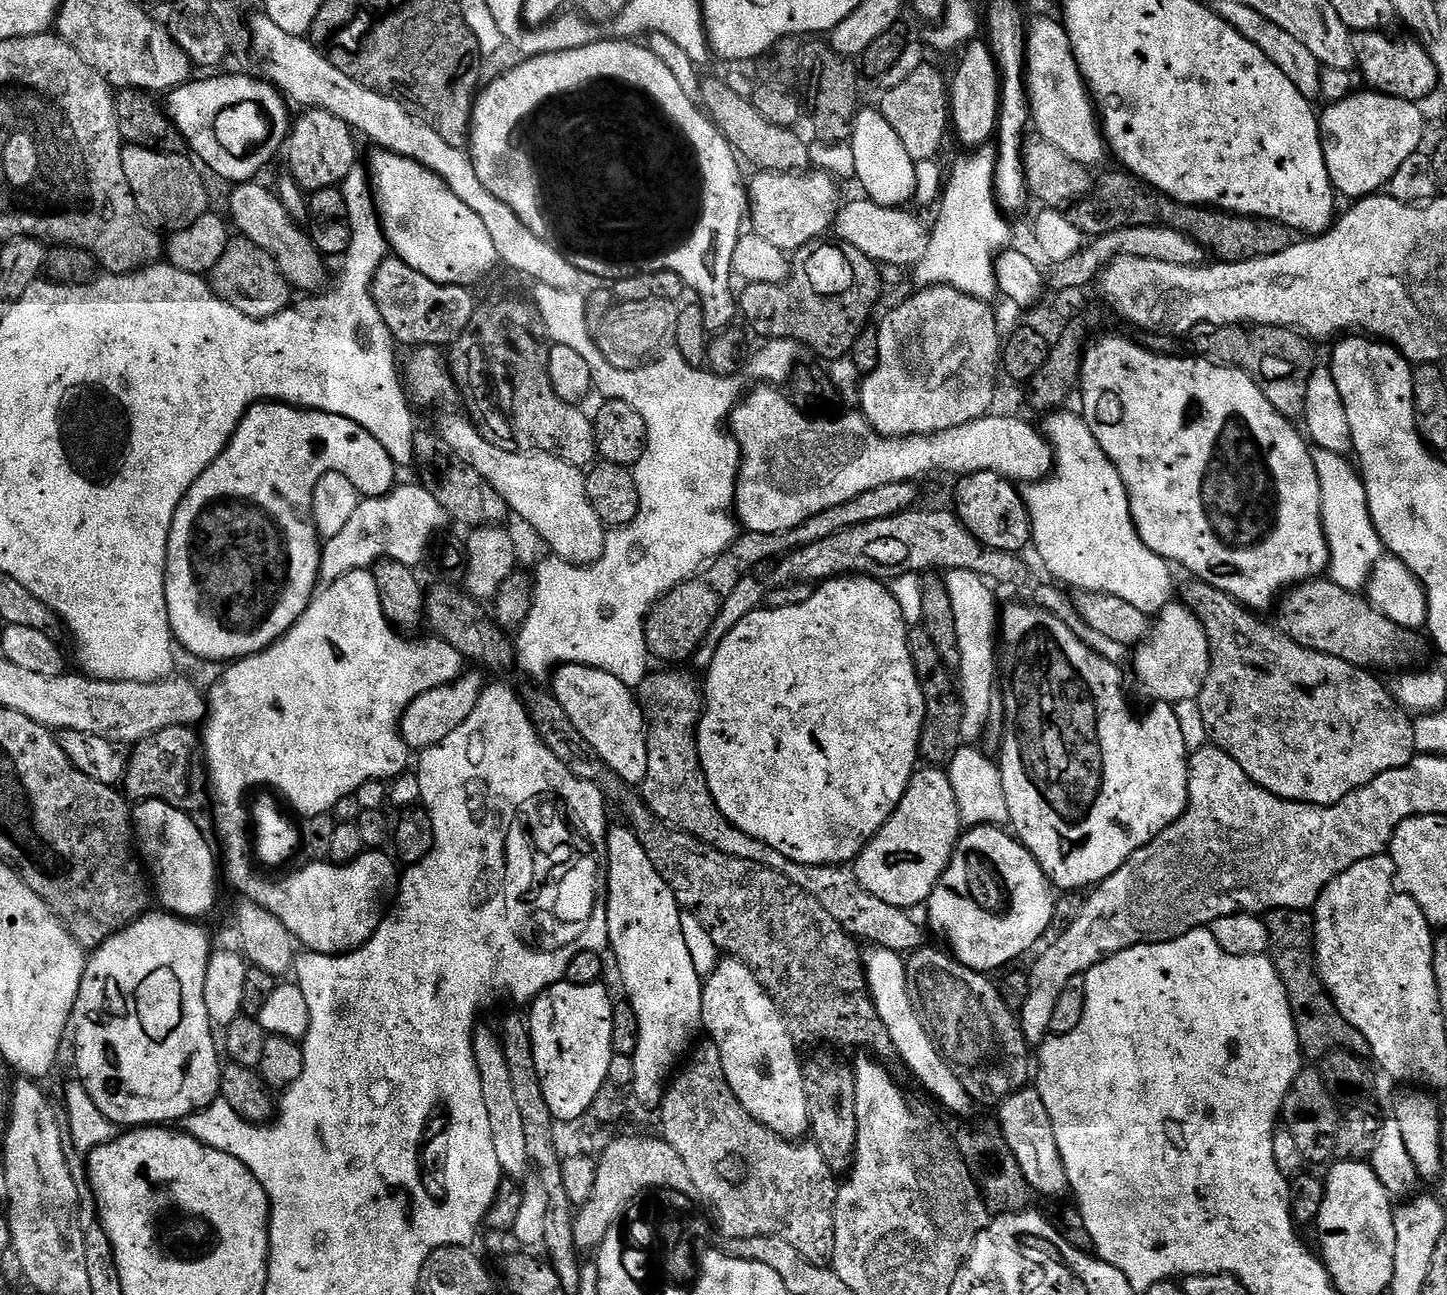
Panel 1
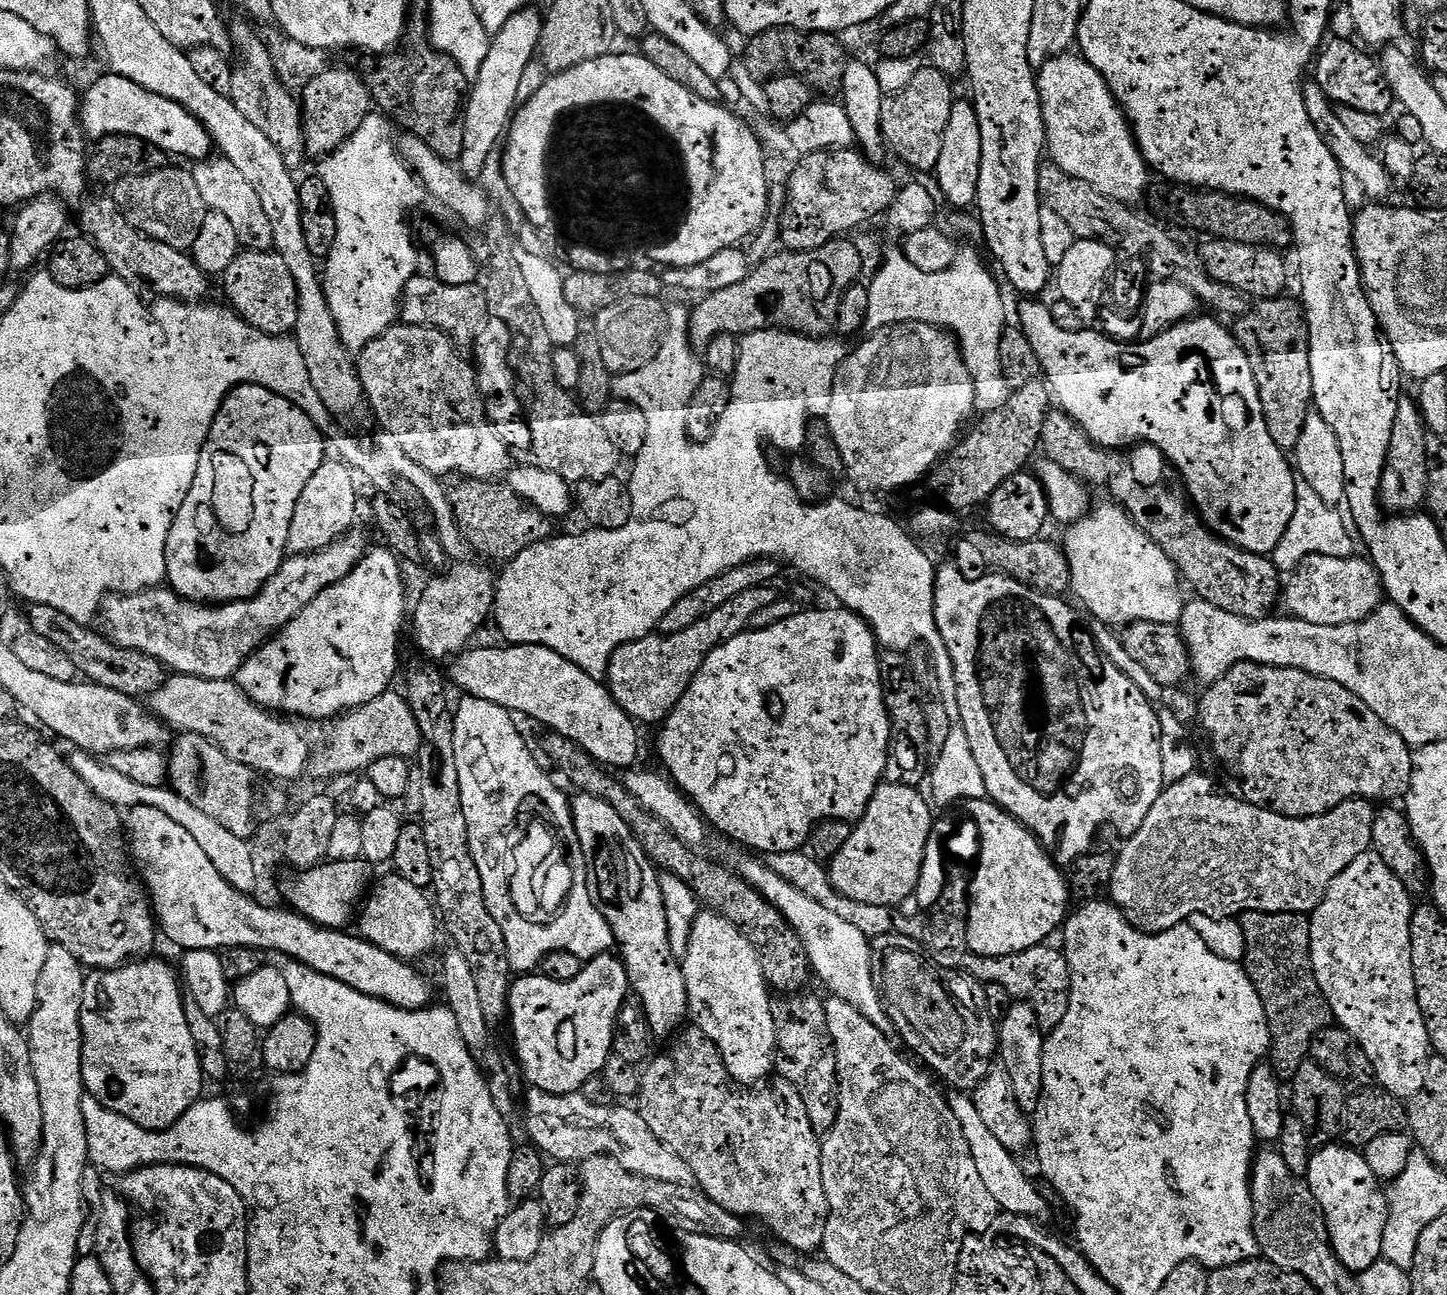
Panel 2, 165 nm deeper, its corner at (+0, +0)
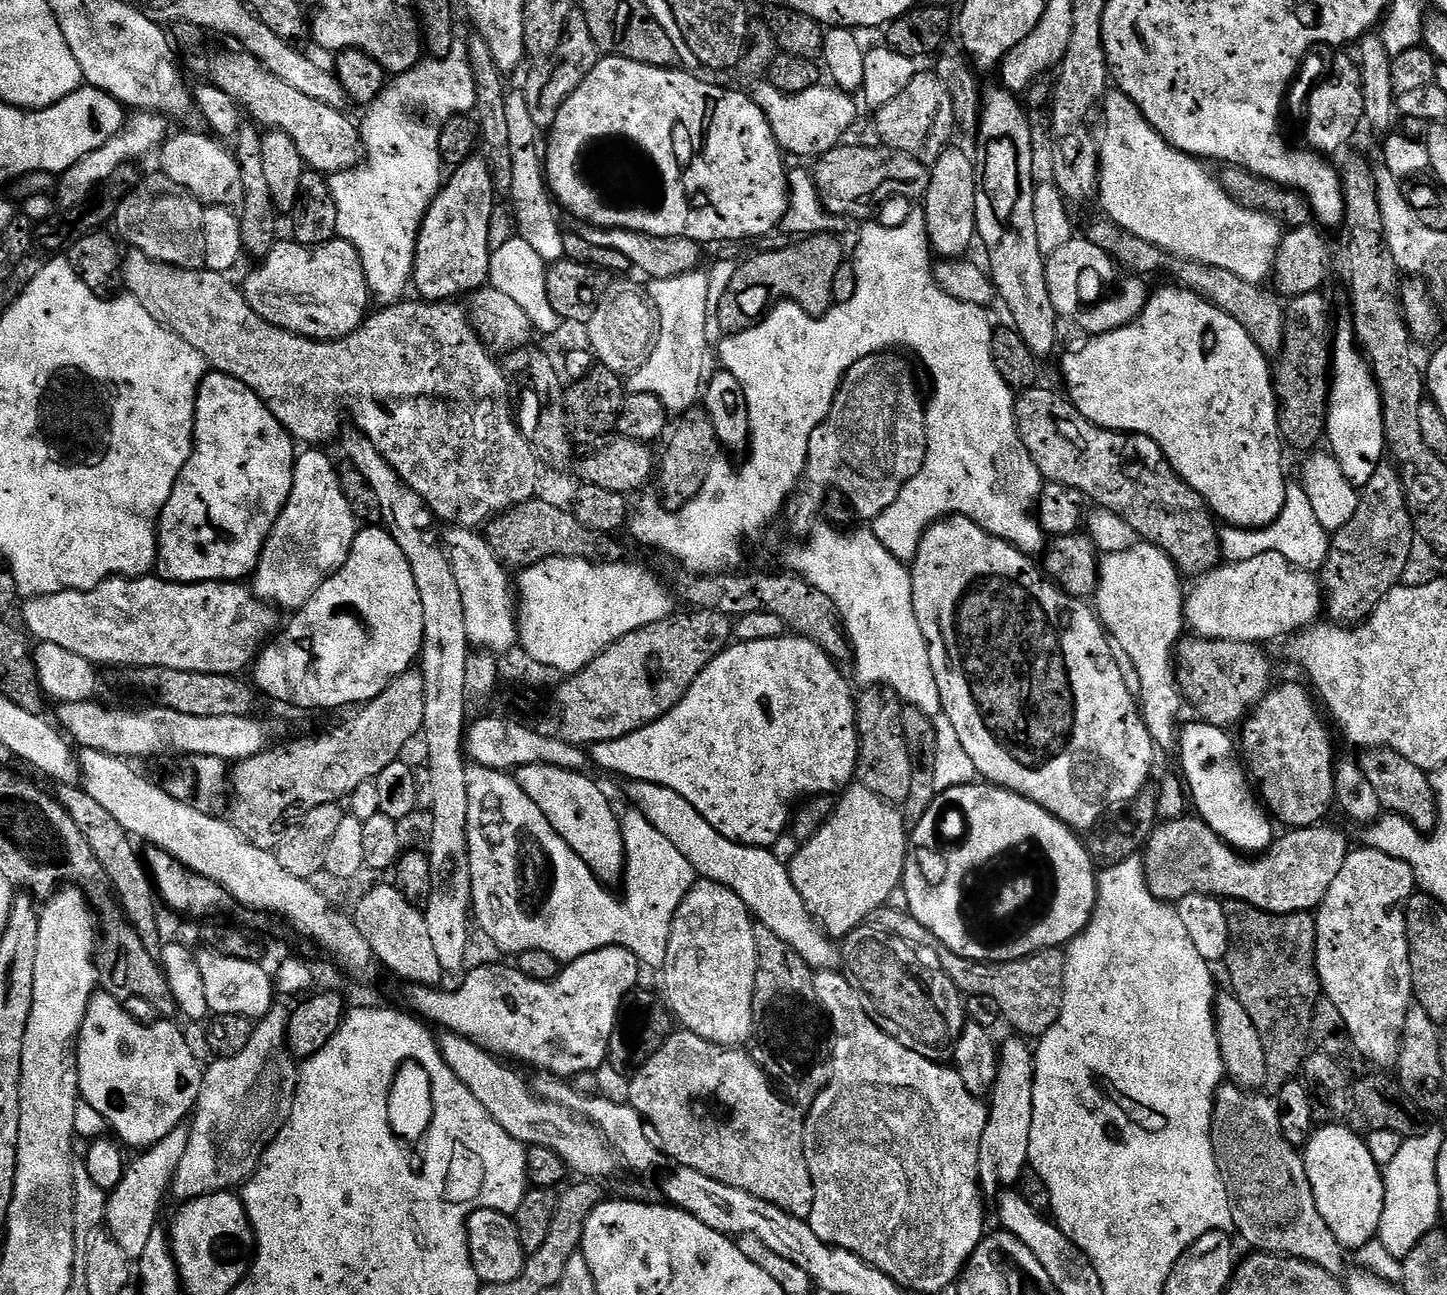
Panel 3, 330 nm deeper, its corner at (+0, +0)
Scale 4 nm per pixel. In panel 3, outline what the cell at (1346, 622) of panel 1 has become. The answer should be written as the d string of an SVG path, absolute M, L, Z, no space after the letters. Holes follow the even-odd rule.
M1043 386L1023 389L1016 396L1016 428L1020 431L1020 440L1030 458L1034 458L1034 466L1038 466L1045 481L1070 486L1081 492L1093 505L1114 510L1122 522L1130 522L1130 526L1134 526L1141 541L1161 548L1185 577L1199 578L1221 563L1221 529L1216 528L1217 517L1206 501L1176 473L1158 442L1149 436L1112 432L1091 424L1073 406L1067 395L1060 393L1059 396Z

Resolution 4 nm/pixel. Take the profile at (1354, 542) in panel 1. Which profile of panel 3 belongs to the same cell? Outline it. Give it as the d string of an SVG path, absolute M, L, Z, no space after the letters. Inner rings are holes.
M1289 487L1282 514L1272 524L1265 528L1233 528L1225 527L1220 534L1220 554L1227 563L1237 564L1246 558L1254 558L1258 554L1273 552L1282 554L1290 563L1298 568L1309 570L1323 569L1328 557L1330 533L1324 529L1322 522L1318 522L1310 498L1306 498L1303 487Z

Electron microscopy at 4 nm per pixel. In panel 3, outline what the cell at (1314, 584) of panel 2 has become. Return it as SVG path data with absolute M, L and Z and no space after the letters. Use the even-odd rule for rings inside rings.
M1267 552L1254 558L1246 558L1237 564L1223 563L1204 573L1187 593L1184 601L1184 619L1202 640L1233 640L1247 644L1260 644L1264 640L1276 640L1279 636L1291 637L1315 625L1326 608L1326 596L1315 571L1298 568L1282 554Z

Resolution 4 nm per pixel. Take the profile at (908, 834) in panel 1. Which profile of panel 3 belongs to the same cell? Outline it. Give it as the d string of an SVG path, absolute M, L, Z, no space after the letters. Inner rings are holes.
M853 782L839 793L836 809L834 814L830 814L826 826L822 826L814 838L803 841L799 847L796 857L788 864L794 890L802 894L802 902L806 902L809 914L829 936L843 938L849 936L855 928L871 921L874 910L885 907L890 894L901 887L910 851L910 828L897 805L878 798L874 790L866 790L866 786L859 782Z

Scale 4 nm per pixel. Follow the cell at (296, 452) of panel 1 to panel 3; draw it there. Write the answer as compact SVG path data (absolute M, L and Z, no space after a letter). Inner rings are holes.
M209 371L201 382L200 389L196 391L196 431L192 453L186 466L178 474L178 482L160 515L158 529L159 575L163 579L173 580L176 584L205 584L211 580L240 582L245 579L243 576L251 577L256 571L256 563L262 554L266 538L290 498L290 490L294 486L294 466L297 455L298 448L292 435L284 429L282 422L278 422L278 418L274 418L274 414L270 414L270 410L264 405L262 398L258 398L258 394L254 394L254 390L250 390L250 386L246 386L241 380L225 372Z

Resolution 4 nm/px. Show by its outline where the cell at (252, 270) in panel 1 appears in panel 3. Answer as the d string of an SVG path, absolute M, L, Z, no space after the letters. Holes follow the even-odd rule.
M280 238L257 264L260 265L242 283L242 291L252 309L274 326L297 332L300 336L311 336L313 340L339 340L360 327L369 315L366 270L358 250L350 242L333 238L325 244L310 245L298 244L291 238Z

